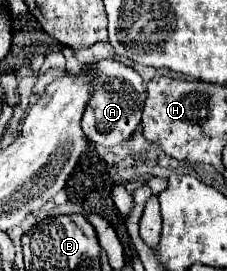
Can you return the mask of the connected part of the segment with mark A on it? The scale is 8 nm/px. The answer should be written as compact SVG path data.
M101 60L97 66L99 68L95 74L95 84L93 84L95 92L83 114L83 132L93 144L111 148L127 140L137 130L141 122L143 102L145 102L145 88L143 88L141 76L133 68L123 66L121 62Z

